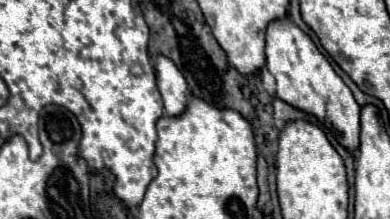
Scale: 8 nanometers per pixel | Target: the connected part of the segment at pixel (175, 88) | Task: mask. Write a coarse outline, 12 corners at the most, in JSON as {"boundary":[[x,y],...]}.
{"boundary":[[158,56],[156,78],[166,114],[180,114],[188,84],[172,60]]}

